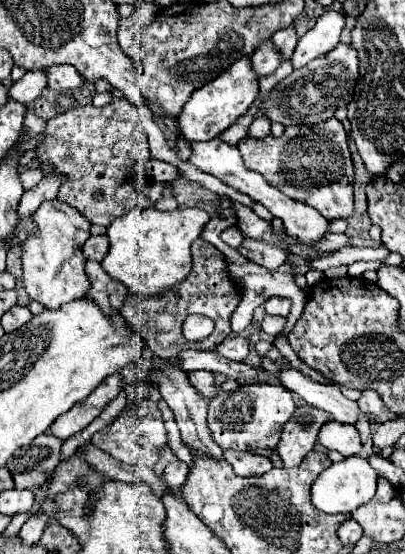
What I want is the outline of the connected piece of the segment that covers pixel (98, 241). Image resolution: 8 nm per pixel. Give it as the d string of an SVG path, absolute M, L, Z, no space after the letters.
M100 235L100 237L90 237L84 247L82 247L82 253L86 259L90 261L102 261L104 255L108 253L110 249L110 241L106 239L106 235Z

